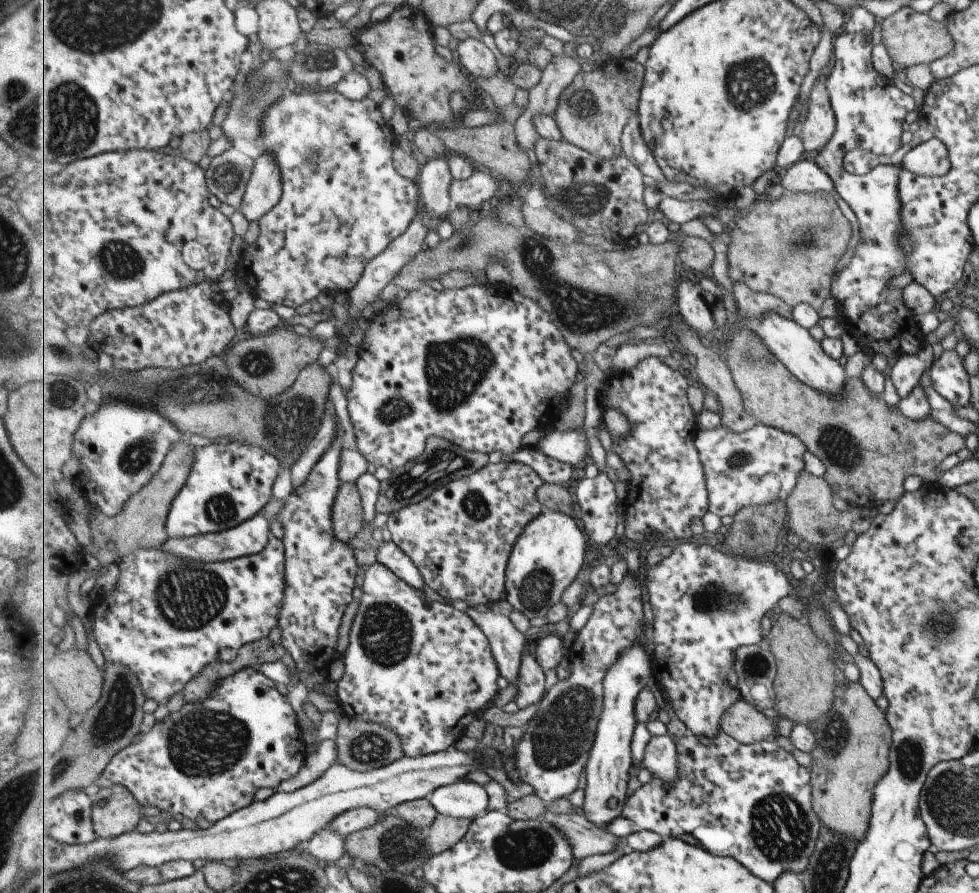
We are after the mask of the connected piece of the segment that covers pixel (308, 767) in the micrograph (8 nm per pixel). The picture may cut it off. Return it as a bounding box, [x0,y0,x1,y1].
[256,739,338,801]

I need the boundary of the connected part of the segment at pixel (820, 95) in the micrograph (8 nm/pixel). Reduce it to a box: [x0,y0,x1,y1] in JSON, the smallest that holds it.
[800,74,835,157]

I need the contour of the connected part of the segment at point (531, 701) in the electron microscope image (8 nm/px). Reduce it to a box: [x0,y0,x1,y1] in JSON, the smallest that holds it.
[514,651,547,709]

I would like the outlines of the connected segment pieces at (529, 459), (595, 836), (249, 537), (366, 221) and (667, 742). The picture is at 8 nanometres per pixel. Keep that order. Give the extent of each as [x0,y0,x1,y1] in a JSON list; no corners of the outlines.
[[513,446,580,484],[549,811,621,862],[161,513,271,561],[234,88,420,308],[643,735,679,786]]

